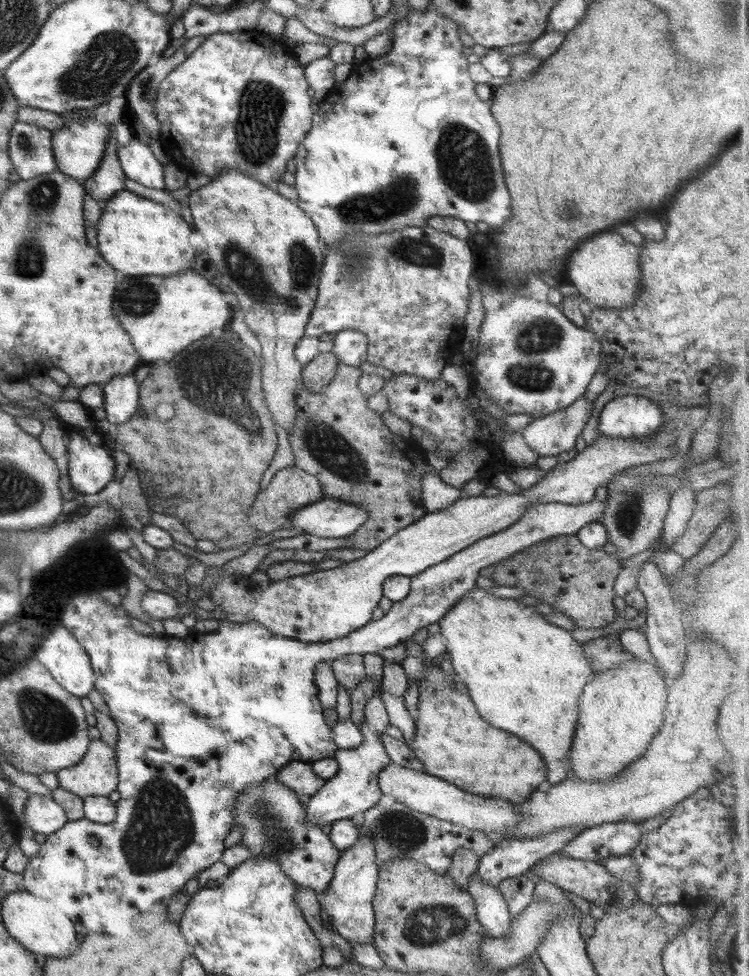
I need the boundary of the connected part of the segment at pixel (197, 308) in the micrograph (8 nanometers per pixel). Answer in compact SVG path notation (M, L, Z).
M186 270L168 277L124 278L118 282L112 303L113 316L121 328L130 335L141 364L172 360L194 340L212 334L214 330L228 331L233 308L218 286L210 284L196 270Z

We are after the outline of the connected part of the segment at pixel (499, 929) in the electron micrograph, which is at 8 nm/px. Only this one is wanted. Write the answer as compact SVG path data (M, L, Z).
M477 872L471 877L466 890L474 899L478 922L490 938L502 938L512 930L512 914L499 886L483 882Z

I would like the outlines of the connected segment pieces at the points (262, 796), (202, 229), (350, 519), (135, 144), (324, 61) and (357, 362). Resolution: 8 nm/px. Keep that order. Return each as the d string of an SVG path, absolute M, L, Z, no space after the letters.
M269 778L263 782L254 783L244 787L237 794L231 811L233 828L242 828L242 838L239 844L244 844L250 848L252 854L264 856L264 858L276 858L280 862L282 873L291 879L296 886L312 887L317 893L326 891L326 887L333 880L336 861L340 858L340 850L332 844L328 834L322 831L320 825L316 823L304 823L307 814L306 804L302 804L298 799L298 794L276 778Z
M224 168L218 176L212 177L208 185L191 191L188 200L195 229L205 238L205 254L212 258L220 274L226 278L228 288L238 297L244 322L261 343L261 385L272 420L290 433L296 417L295 391L300 385L304 367L294 357L294 350L298 340L305 336L325 258L316 225L297 202L284 198L279 192L274 192L236 168Z
M325 496L314 504L294 510L294 514L288 517L292 526L306 531L313 539L338 539L357 532L368 521L368 516L368 511L358 505Z
M134 136L128 146L118 149L117 154L120 166L128 179L136 181L146 188L166 189L164 166L147 144Z
M326 56L310 62L304 67L304 76L314 90L312 101L318 103L324 100L324 97L333 90L335 85L334 67L336 63L332 62L330 57Z
M346 330L334 334L329 349L338 357L339 362L359 367L366 362L367 337L356 330Z

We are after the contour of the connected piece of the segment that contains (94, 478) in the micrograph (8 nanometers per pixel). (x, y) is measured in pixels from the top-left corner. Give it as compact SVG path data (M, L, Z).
M72 430L68 444L68 474L74 491L98 494L113 480L116 461L95 435Z

